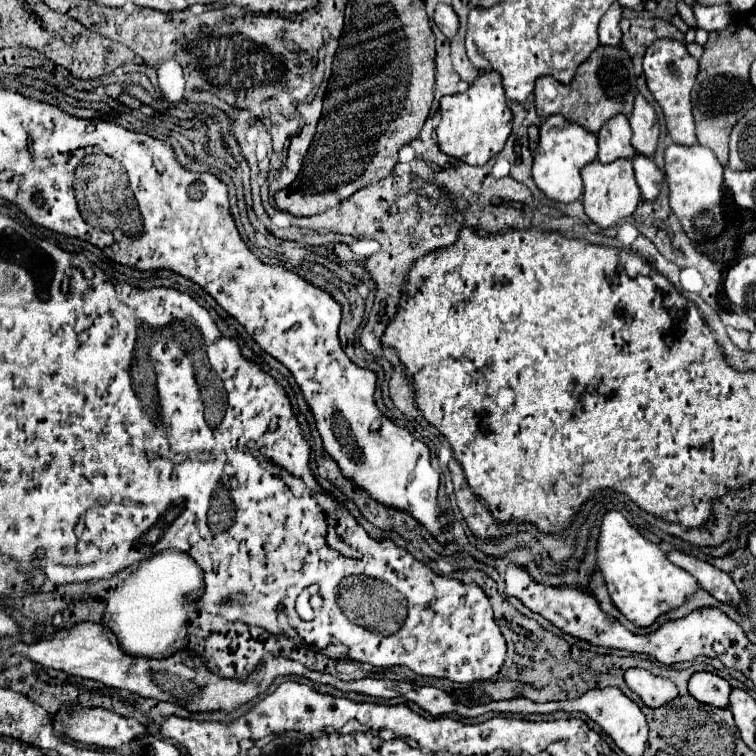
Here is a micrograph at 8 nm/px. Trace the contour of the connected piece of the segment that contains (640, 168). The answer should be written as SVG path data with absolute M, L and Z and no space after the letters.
M636 154L632 158L632 164L634 164L634 172L636 172L636 182L642 190L642 198L648 200L648 202L654 202L660 194L664 172L648 156L638 156Z

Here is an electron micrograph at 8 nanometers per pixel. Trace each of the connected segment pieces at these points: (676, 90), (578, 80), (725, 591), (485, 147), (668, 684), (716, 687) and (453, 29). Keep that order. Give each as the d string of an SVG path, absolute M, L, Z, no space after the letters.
M656 40L644 56L644 74L648 88L656 102L660 104L666 128L674 144L692 146L696 144L696 132L694 132L694 118L692 118L692 106L690 106L690 92L698 74L698 60L692 58L686 50L686 46L678 40Z
M598 46L596 52L592 52L592 56L578 68L570 86L556 82L552 76L542 76L536 82L534 104L542 120L554 114L562 114L566 120L586 128L588 132L598 134L598 130L612 116L632 114L634 96L636 96L636 76L628 52L622 46L616 48Z
M670 552L668 558L676 566L680 566L682 570L690 572L698 580L698 584L706 592L710 592L716 600L720 600L724 604L730 604L730 606L738 606L740 604L742 594L738 592L736 584L732 582L732 578L726 572L722 572L716 566L712 566L708 562L702 562L702 560L694 558L694 556L688 556L684 552Z
M498 72L482 74L462 94L442 96L438 112L442 116L436 128L440 150L472 166L482 166L492 156L496 156L504 148L512 130L512 112L508 108L502 88L502 76Z
M630 668L624 680L632 692L636 692L648 708L660 708L678 696L678 688L672 680L654 676L642 668Z
M696 672L688 682L688 690L702 704L710 704L716 708L730 706L730 682L712 672Z
M438 4L434 8L434 22L436 26L448 36L448 38L454 38L456 32L458 32L458 16L456 12L452 10L452 6L448 4Z

